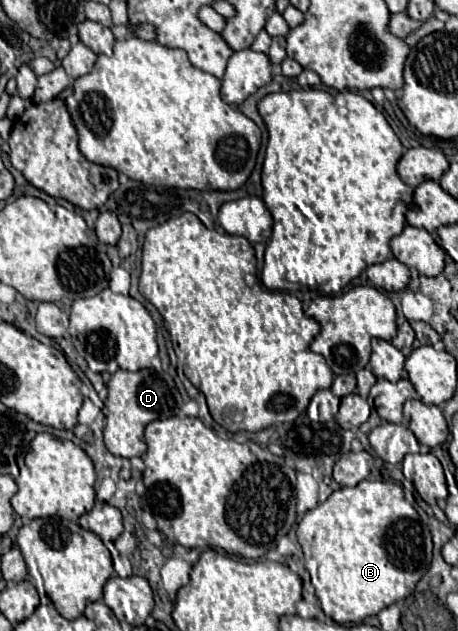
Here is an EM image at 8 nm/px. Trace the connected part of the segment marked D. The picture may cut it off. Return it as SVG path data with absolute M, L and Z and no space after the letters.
M118 369L108 381L108 397L104 401L106 409L106 427L104 427L104 445L112 455L118 457L142 457L146 451L144 427L156 419L168 419L178 413L178 403L170 391L168 381L158 375L154 369L142 371L122 371Z

